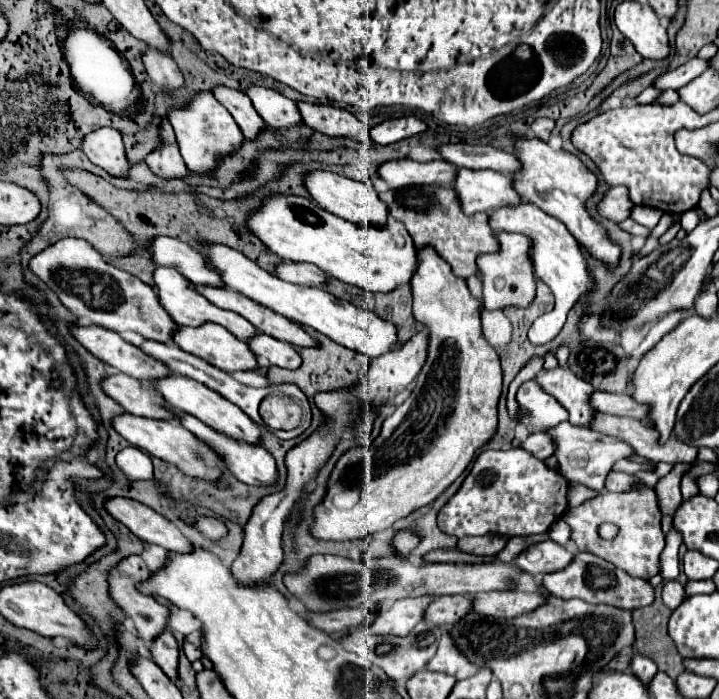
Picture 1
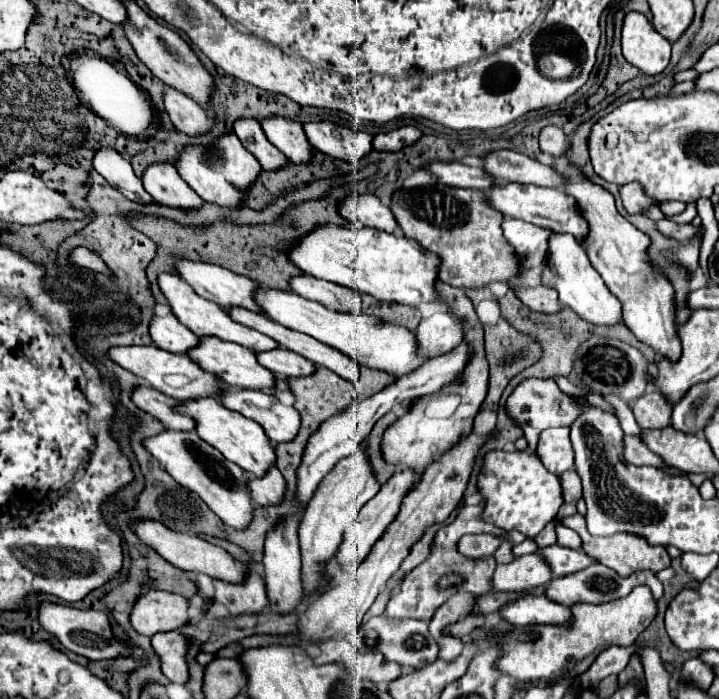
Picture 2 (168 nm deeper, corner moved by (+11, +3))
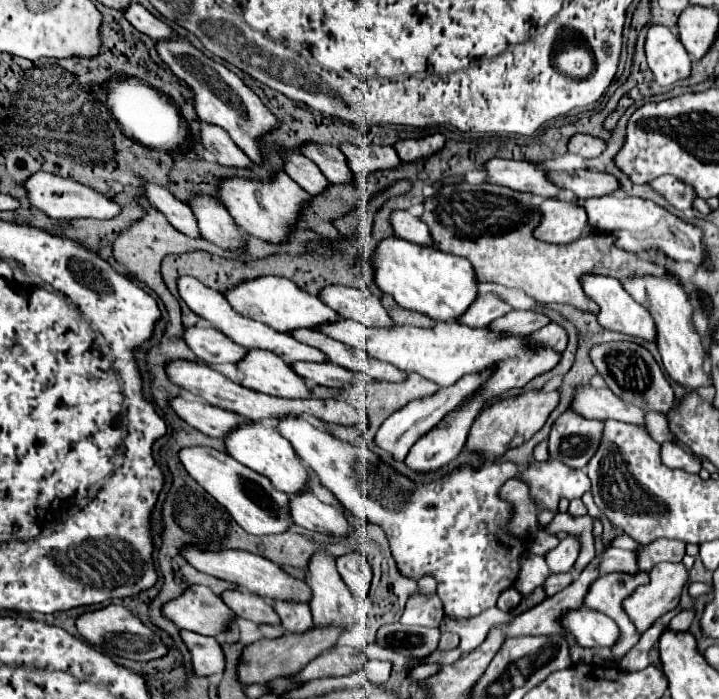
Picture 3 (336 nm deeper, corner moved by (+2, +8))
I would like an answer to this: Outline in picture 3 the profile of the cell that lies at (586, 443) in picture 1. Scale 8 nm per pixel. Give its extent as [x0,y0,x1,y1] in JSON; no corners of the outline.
[659,442,701,474]

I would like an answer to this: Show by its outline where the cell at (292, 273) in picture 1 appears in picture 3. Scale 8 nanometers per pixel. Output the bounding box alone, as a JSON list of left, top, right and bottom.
[319,286,391,326]

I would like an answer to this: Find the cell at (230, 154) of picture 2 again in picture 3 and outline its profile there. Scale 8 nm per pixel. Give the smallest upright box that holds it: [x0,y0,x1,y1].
[215,170,311,242]

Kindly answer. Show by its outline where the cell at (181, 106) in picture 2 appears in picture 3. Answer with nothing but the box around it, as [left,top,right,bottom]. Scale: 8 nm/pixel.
[201,120,251,168]

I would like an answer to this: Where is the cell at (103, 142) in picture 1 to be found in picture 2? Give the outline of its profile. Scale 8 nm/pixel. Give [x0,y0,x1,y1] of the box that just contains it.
[94,149,156,205]

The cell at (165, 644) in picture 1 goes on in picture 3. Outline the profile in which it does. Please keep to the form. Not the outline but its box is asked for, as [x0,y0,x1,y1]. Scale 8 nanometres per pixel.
[181,630,225,676]

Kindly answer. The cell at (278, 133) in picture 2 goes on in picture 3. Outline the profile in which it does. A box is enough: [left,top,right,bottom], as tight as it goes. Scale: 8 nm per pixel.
[301,142,353,184]

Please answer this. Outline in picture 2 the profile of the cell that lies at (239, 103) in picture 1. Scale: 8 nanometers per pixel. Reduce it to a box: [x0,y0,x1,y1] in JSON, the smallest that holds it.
[234,119,290,171]

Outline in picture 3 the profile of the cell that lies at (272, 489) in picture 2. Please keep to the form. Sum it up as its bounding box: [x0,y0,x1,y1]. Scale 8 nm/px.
[287,488,351,536]

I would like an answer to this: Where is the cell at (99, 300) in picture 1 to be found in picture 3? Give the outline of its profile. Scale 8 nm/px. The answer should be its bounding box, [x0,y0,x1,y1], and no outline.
[183,326,245,366]

